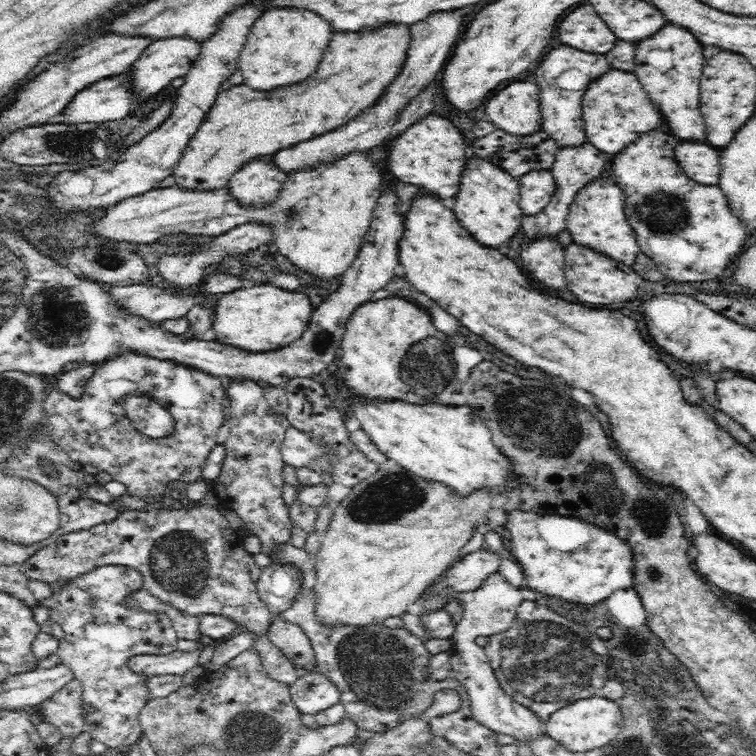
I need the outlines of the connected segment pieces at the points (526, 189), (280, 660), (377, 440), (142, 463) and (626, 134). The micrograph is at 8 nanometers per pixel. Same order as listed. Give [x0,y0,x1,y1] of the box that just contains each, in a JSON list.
[[519,170,556,215],[256,636,302,685],[345,380,510,494],[44,354,227,498],[580,70,662,155]]

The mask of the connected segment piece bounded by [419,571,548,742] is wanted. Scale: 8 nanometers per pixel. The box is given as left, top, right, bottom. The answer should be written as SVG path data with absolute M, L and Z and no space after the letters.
M496 571L490 574L477 589L468 589L465 595L455 591L452 587L446 587L446 590L438 590L436 584L434 584L423 592L419 600L422 608L433 605L433 602L437 601L441 601L442 606L448 605L450 602L459 602L462 618L455 625L452 648L456 650L456 655L452 660L451 676L458 678L466 685L469 707L474 720L477 720L482 727L490 728L497 733L514 735L514 738L518 741L536 742L536 740L542 740L544 736L547 736L547 719L523 704L514 701L502 690L485 658L482 647L474 641L479 635L490 637L506 632L510 628L516 615L516 609L522 602L520 590L504 581L504 577Z

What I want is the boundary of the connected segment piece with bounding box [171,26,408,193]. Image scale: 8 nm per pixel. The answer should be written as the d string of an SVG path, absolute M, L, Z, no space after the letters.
M390 26L386 30L370 32L370 34L336 34L330 42L326 56L314 74L314 78L308 78L306 82L300 82L302 86L286 86L282 90L250 90L248 86L232 86L224 92L218 92L212 106L202 117L202 122L194 134L190 135L190 142L182 149L180 158L176 161L171 172L174 186L178 190L186 190L191 193L209 193L225 188L233 174L242 170L248 162L254 162L278 152L282 147L293 145L300 140L314 138L318 134L324 134L326 130L334 130L334 126L340 126L354 118L362 108L370 106L374 98L382 92L382 88L394 78L398 72L404 50L408 44L406 26Z

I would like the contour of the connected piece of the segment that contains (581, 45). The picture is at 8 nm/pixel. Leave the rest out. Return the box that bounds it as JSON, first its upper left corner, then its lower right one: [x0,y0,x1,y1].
[558,4,614,54]

